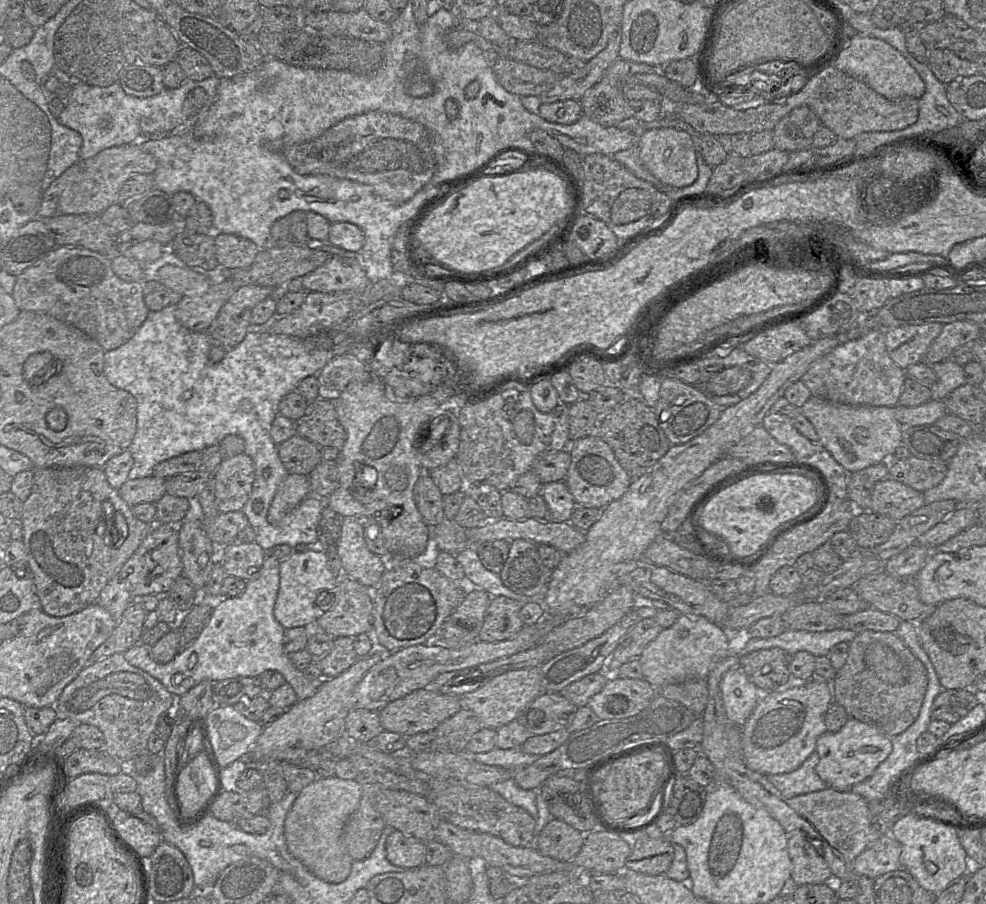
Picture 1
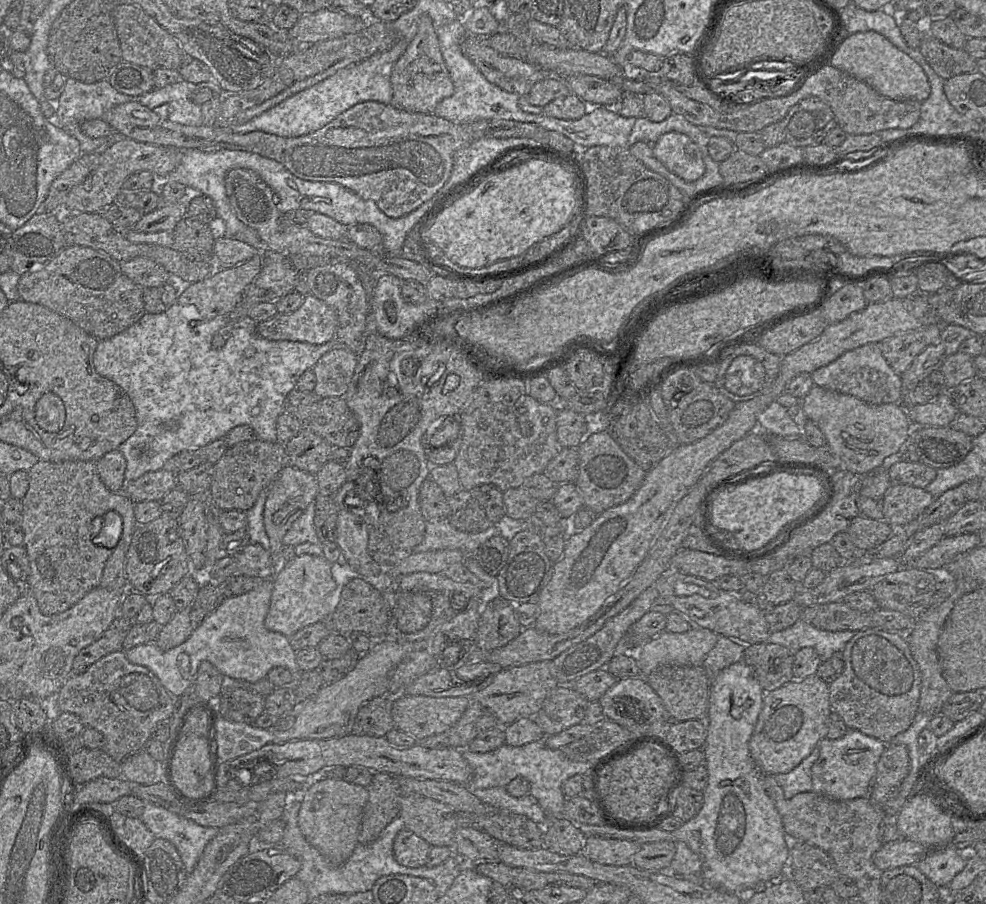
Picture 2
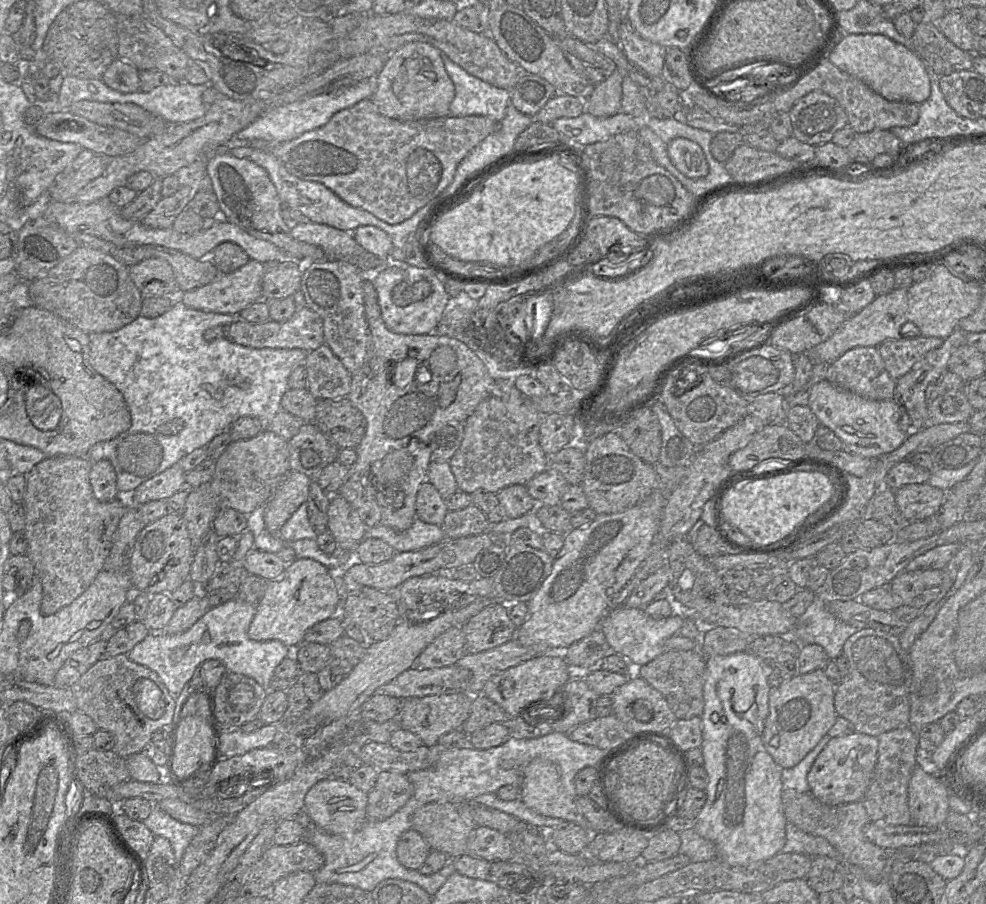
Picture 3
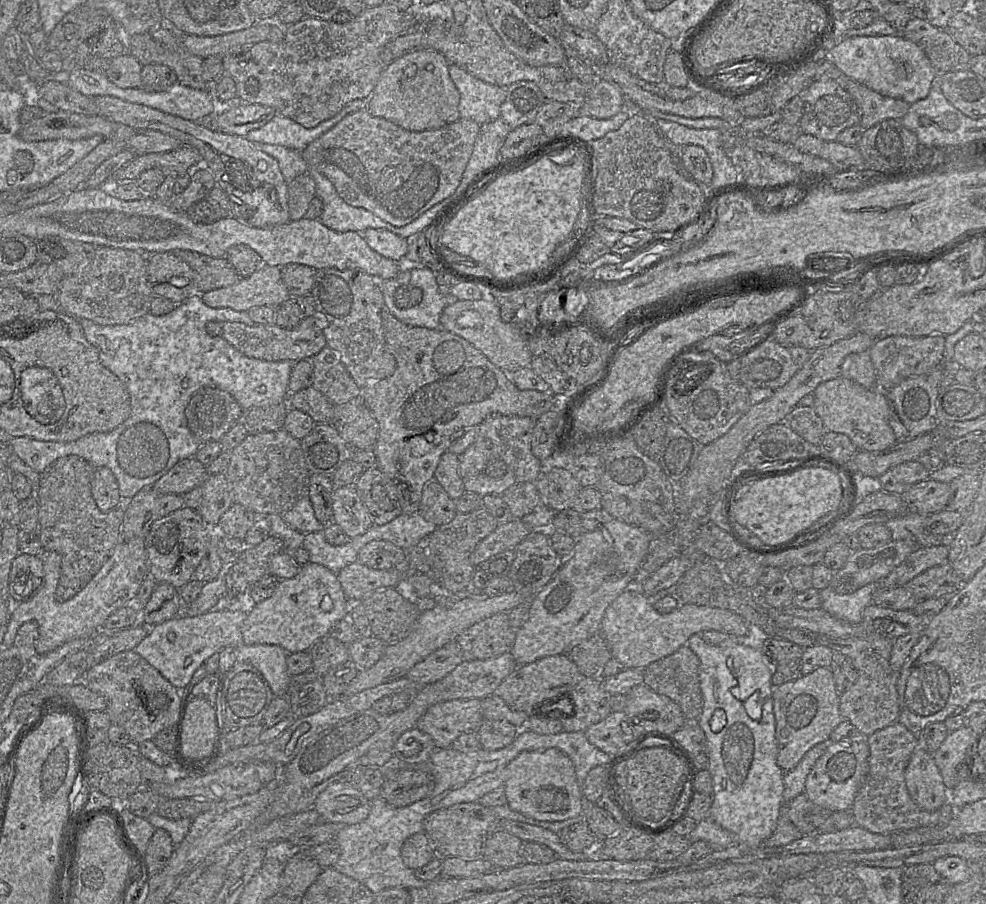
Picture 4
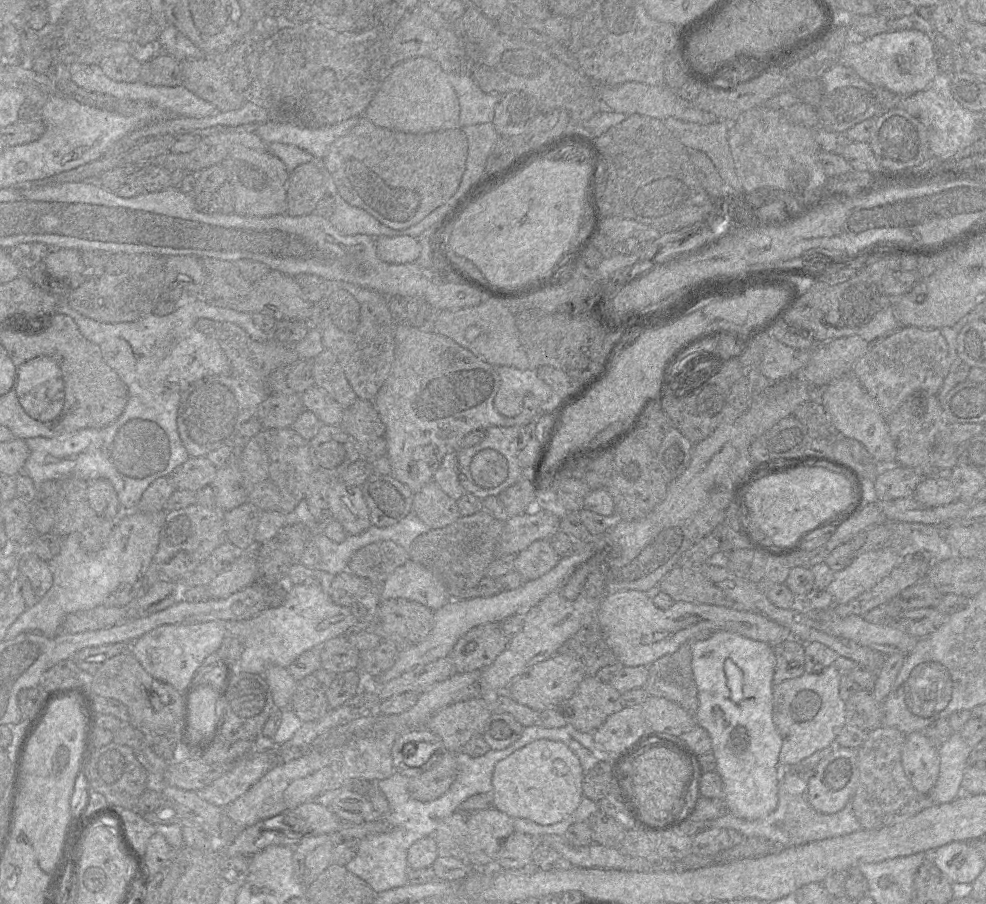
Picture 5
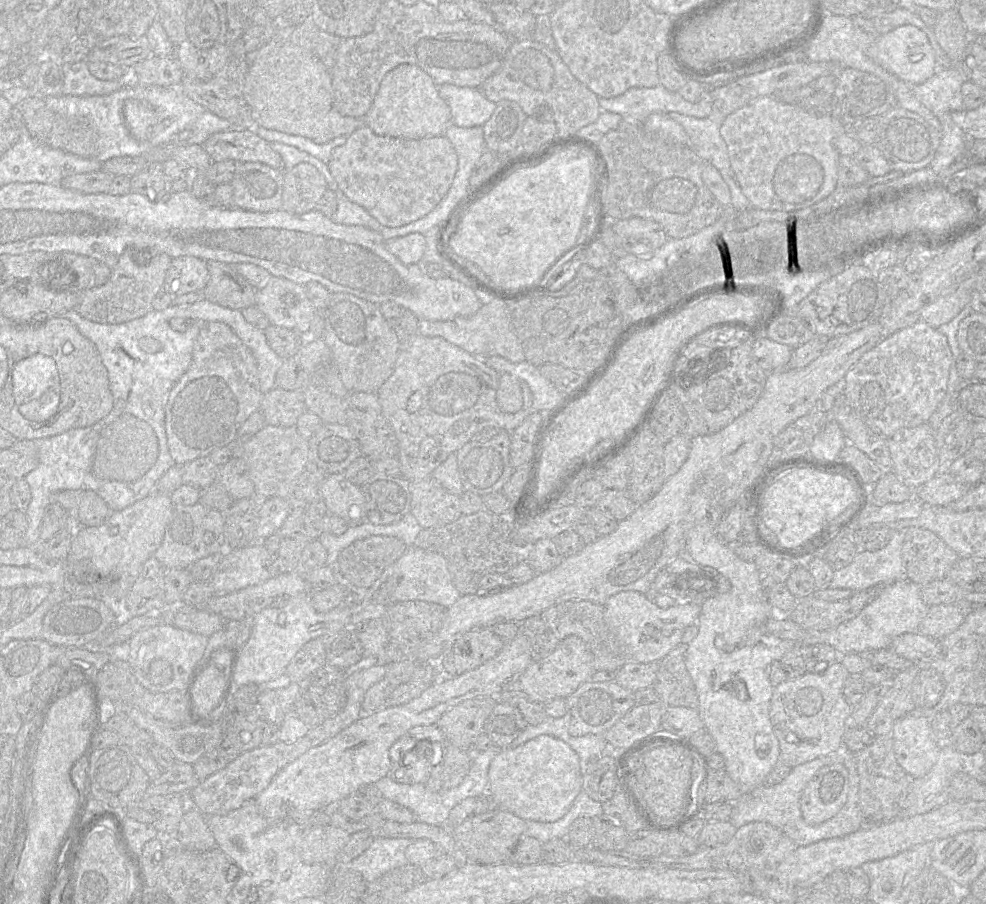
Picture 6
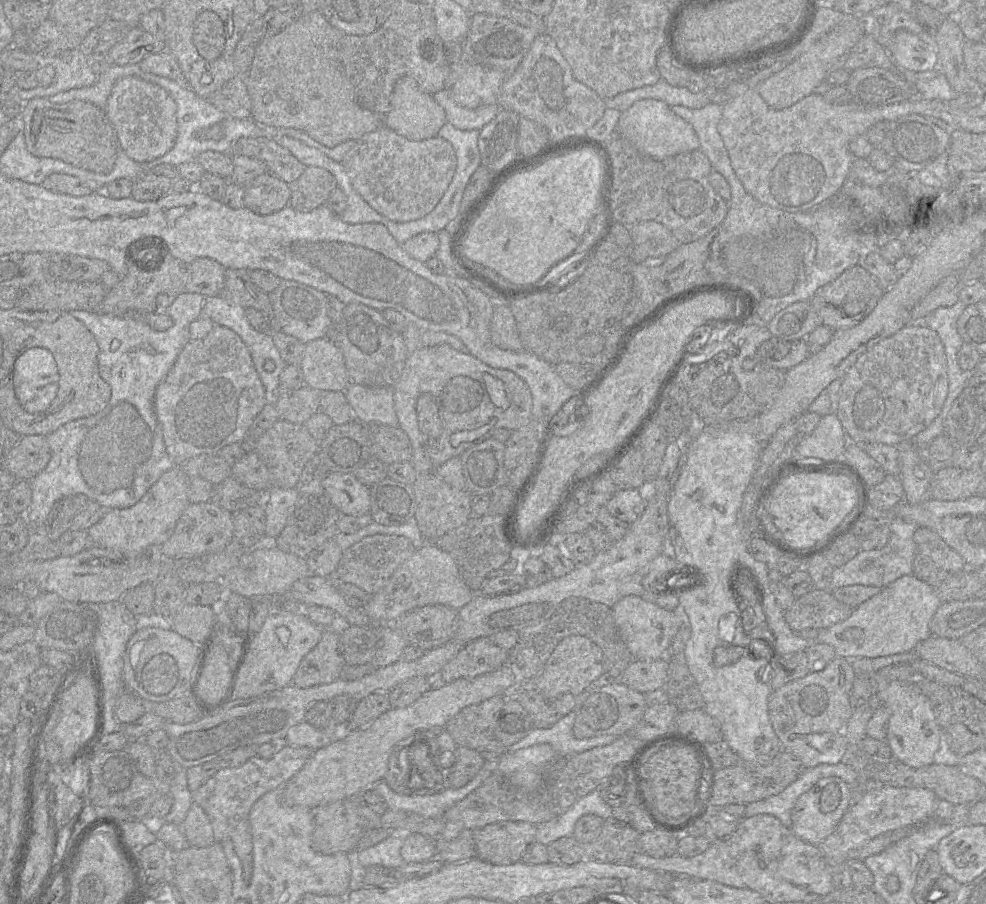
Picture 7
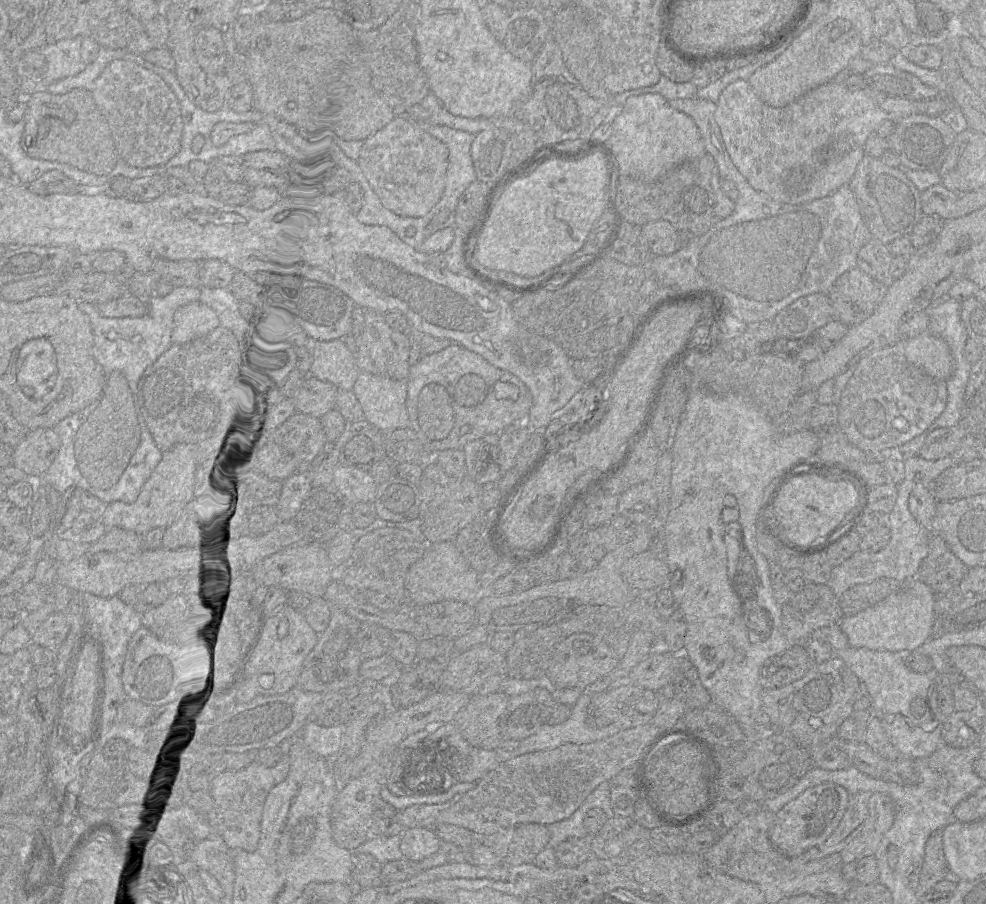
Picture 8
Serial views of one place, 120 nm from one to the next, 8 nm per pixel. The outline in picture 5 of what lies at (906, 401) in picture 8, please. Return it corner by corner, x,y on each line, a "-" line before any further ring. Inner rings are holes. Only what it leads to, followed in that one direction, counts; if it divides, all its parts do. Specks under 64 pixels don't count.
902,326
892,335
872,343
868,351
853,366
852,374
878,404
882,415
889,418
905,400
916,391
927,391
937,395
948,371
948,344
940,329
922,329

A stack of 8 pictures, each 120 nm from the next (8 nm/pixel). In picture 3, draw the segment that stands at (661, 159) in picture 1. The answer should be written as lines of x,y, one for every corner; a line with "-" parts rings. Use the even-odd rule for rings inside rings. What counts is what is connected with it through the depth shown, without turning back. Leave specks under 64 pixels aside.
675,138
667,144
668,155
675,167
689,178
702,178
709,173
709,165
699,144
687,138

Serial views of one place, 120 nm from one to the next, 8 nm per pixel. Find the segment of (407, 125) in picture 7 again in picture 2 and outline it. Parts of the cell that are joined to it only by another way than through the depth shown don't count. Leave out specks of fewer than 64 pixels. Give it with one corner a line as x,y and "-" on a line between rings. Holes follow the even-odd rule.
423,14
420,16
417,33
405,52
395,63
390,81
393,90
393,97
390,105
408,112
433,114
437,104
454,93
454,85
443,59
438,36
429,15

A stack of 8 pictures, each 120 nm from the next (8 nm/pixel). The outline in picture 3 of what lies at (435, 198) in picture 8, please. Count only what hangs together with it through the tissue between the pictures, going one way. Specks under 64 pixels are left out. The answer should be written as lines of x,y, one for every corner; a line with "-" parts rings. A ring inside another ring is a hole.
364,99
334,114
324,126
303,133
288,142
253,139
249,146
270,152
294,176
319,182
347,204
372,213
388,224
399,224
438,197
452,182
460,162
489,134
499,129
499,122
485,116
446,116
416,121
401,121
382,115
371,99

